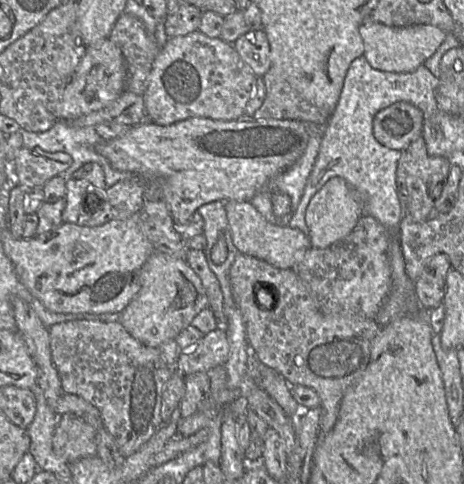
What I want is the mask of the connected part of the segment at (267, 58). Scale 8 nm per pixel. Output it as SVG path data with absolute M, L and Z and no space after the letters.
M262 29L247 32L233 44L241 60L257 76L262 78L271 68L271 49Z

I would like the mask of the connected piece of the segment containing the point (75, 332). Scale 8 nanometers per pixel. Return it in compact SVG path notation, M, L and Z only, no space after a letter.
M70 320L56 323L48 328L53 364L58 372L63 393L82 397L100 411L104 428L113 436L119 452L126 458L138 451L161 427L162 392L172 375L174 367L169 367L157 347L145 346L127 332L119 321L103 322L97 320Z

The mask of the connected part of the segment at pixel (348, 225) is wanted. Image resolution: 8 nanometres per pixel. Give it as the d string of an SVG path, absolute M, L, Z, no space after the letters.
M334 177L313 196L305 212L305 222L311 248L326 248L346 237L365 213L365 202L361 194L343 178Z

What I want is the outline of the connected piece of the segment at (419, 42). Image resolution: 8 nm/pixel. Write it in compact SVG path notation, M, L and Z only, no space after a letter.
M365 22L359 28L364 43L363 56L372 68L395 73L409 73L429 59L444 42L447 33L433 25L389 27L381 23Z

